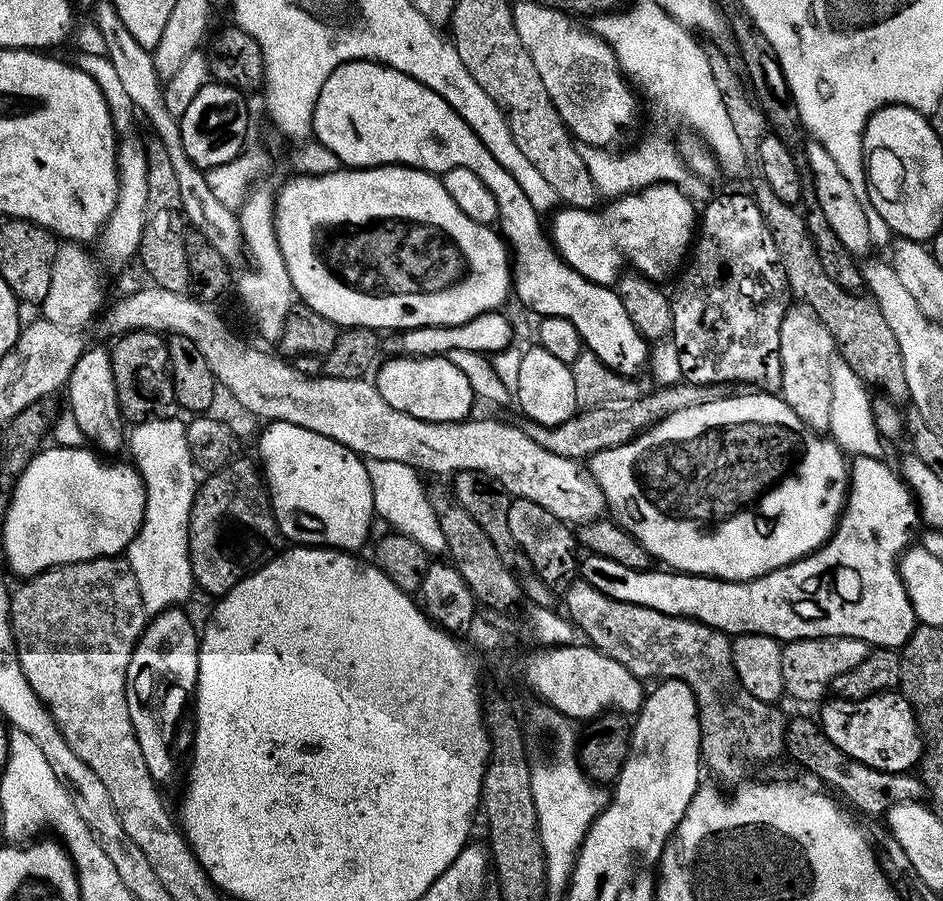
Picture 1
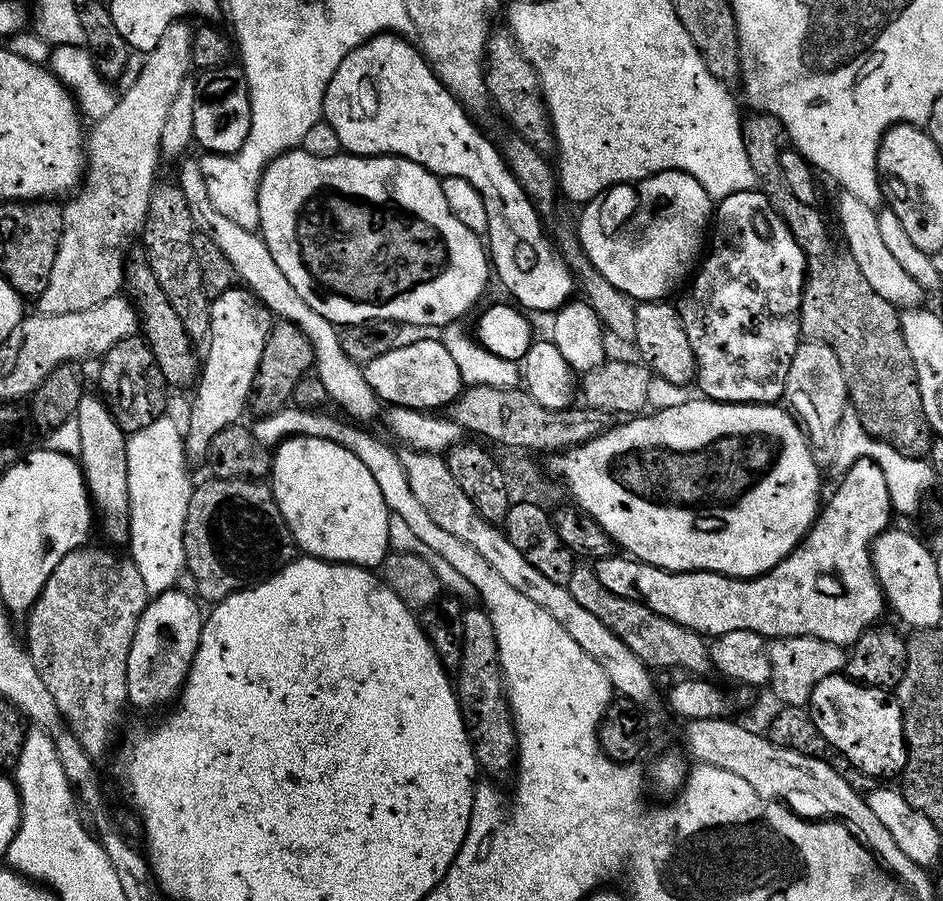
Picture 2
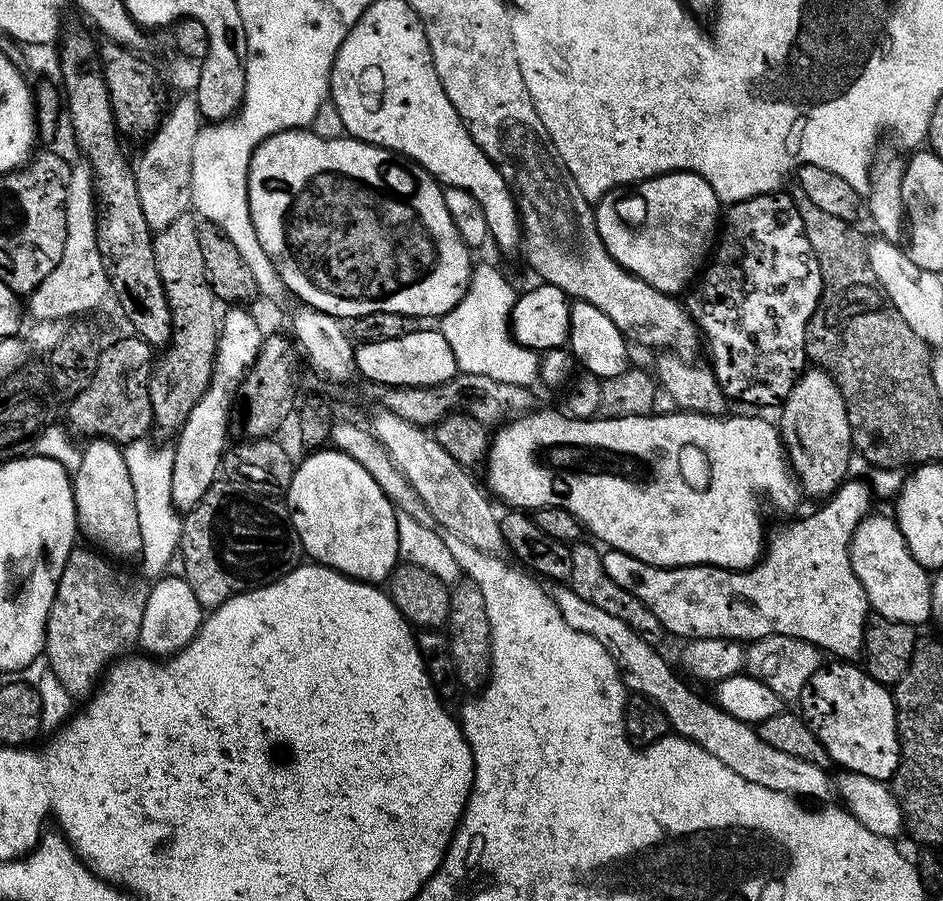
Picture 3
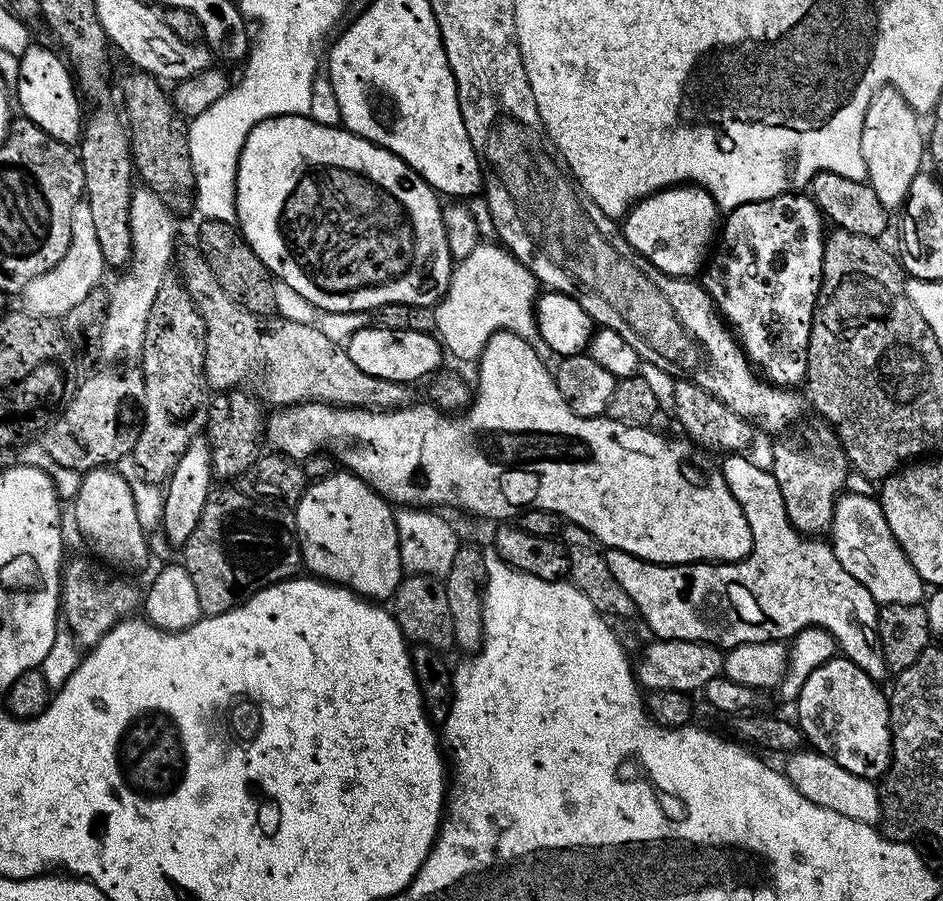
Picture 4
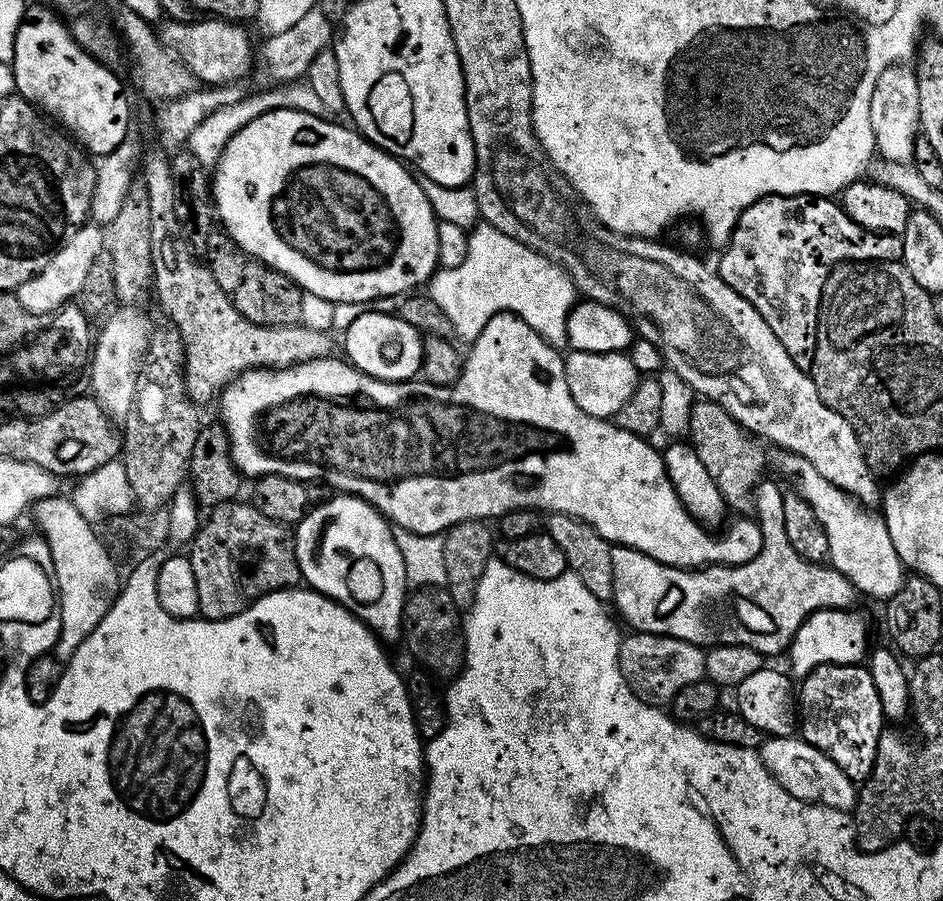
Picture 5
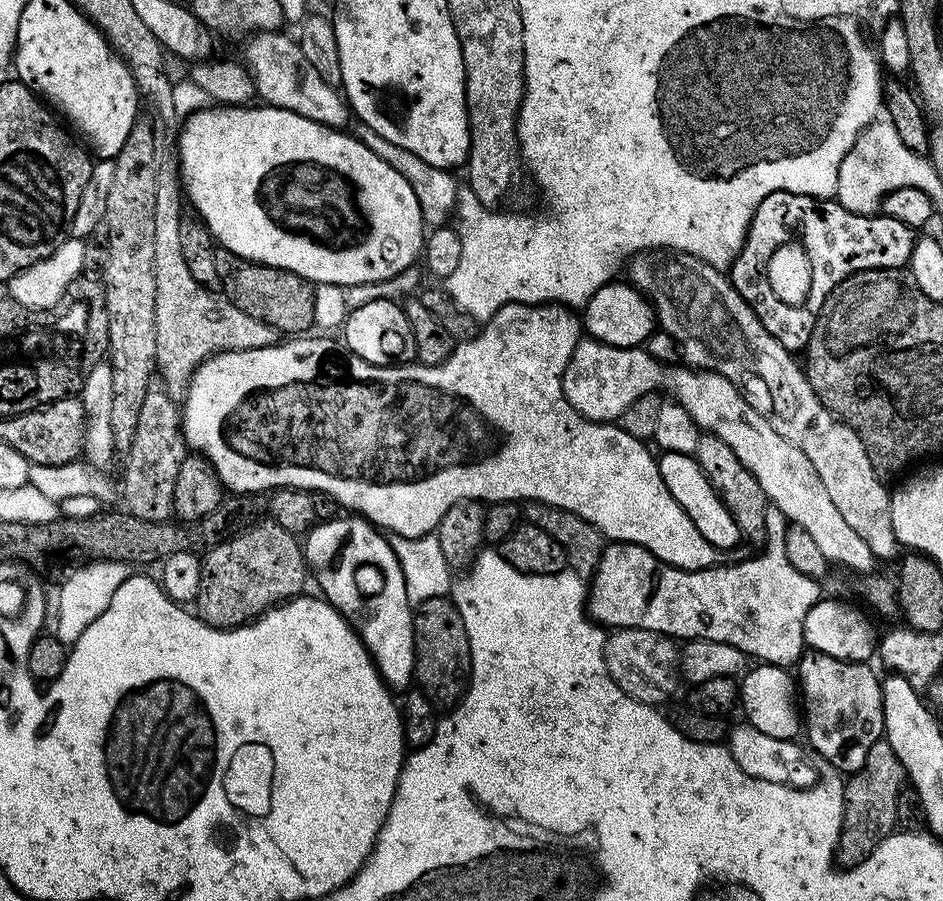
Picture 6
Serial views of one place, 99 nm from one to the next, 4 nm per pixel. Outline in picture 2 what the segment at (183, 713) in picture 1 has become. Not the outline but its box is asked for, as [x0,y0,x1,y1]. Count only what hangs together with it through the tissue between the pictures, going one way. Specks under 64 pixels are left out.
[126,587,205,707]

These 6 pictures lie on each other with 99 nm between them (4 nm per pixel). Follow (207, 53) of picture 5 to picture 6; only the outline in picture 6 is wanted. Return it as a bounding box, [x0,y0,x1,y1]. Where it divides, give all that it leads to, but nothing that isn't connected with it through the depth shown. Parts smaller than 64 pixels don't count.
[243,31,350,130]

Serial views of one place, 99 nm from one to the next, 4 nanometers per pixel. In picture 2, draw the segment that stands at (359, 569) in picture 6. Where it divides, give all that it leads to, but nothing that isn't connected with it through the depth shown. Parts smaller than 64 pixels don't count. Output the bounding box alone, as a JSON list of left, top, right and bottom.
[270,436,390,570]

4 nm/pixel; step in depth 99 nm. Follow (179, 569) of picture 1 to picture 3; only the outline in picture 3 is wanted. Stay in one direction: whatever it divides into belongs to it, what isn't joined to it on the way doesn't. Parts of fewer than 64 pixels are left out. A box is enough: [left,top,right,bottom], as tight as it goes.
[123,438,182,578]

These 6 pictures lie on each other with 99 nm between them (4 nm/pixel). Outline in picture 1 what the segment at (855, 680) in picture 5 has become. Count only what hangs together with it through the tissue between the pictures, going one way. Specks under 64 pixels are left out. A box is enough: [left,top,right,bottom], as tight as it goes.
[818,691,924,772]

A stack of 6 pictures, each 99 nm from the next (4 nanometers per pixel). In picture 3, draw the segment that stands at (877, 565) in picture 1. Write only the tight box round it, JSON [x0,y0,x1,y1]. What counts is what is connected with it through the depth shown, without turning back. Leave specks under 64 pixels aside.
[602,479,874,662]

